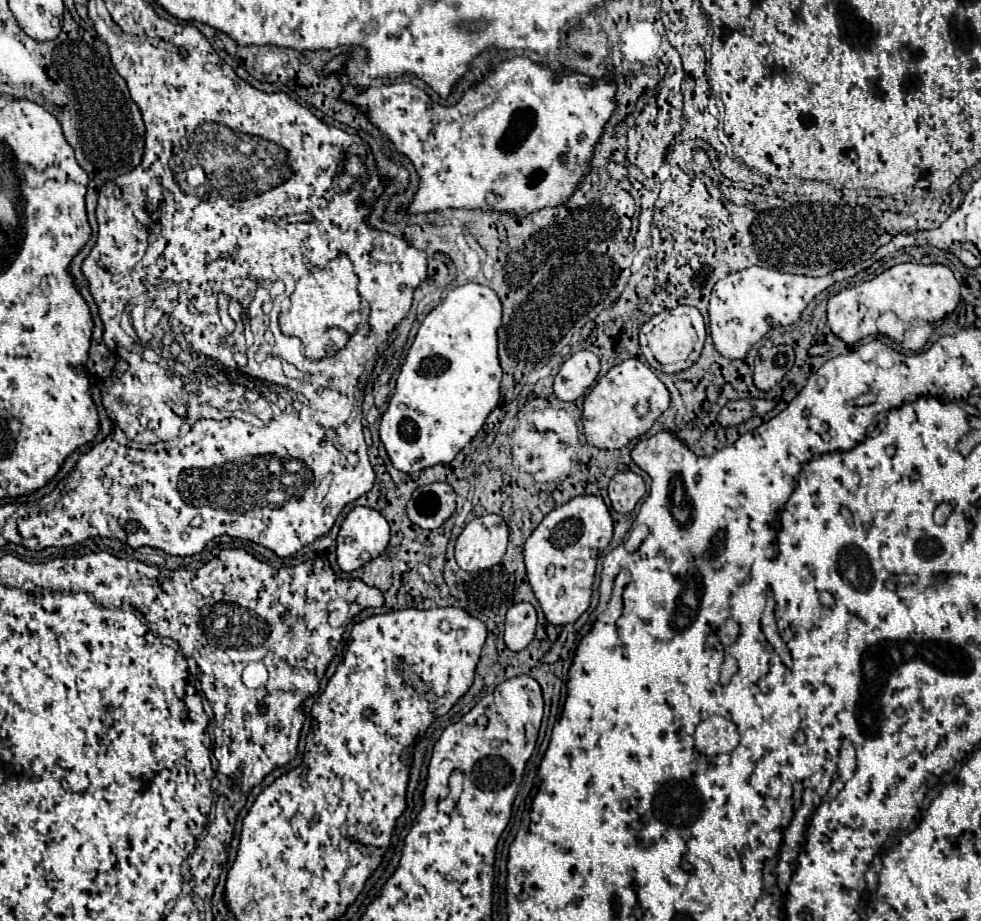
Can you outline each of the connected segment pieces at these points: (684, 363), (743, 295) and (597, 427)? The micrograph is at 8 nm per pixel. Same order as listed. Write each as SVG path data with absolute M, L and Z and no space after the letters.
M679 305L671 311L663 311L641 327L639 343L641 343L641 351L645 359L649 361L653 369L663 371L663 373L683 371L691 367L701 355L701 349L705 343L703 315L695 307L689 307L689 305Z
M747 267L743 271L729 273L713 285L709 301L709 329L715 349L727 359L745 359L747 351L765 337L767 315L777 325L791 325L799 319L807 303L835 281L847 279L847 271L835 271L827 277L805 277L789 275L765 267Z
M627 359L611 367L585 397L583 433L589 445L597 449L623 449L629 441L645 435L657 417L669 405L669 391L655 371L639 359Z

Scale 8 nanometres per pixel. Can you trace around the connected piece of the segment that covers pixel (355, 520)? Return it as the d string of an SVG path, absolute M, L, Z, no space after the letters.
M355 507L341 523L337 537L337 563L351 573L379 557L389 543L387 519L371 507Z

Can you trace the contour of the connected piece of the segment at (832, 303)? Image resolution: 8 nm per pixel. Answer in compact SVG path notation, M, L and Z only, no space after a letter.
M901 263L863 285L849 287L833 295L827 303L827 317L831 331L847 345L853 345L867 335L875 335L877 317L891 309L909 325L905 331L903 347L907 351L919 351L927 343L931 331L935 329L935 323L951 315L959 305L959 299L959 281L953 277L953 271L947 265Z

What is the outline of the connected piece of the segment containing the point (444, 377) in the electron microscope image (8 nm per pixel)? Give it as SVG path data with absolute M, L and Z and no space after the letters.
M477 283L451 289L425 317L379 425L381 443L395 469L417 473L437 463L451 463L483 427L499 401L499 325L501 303L497 293Z

